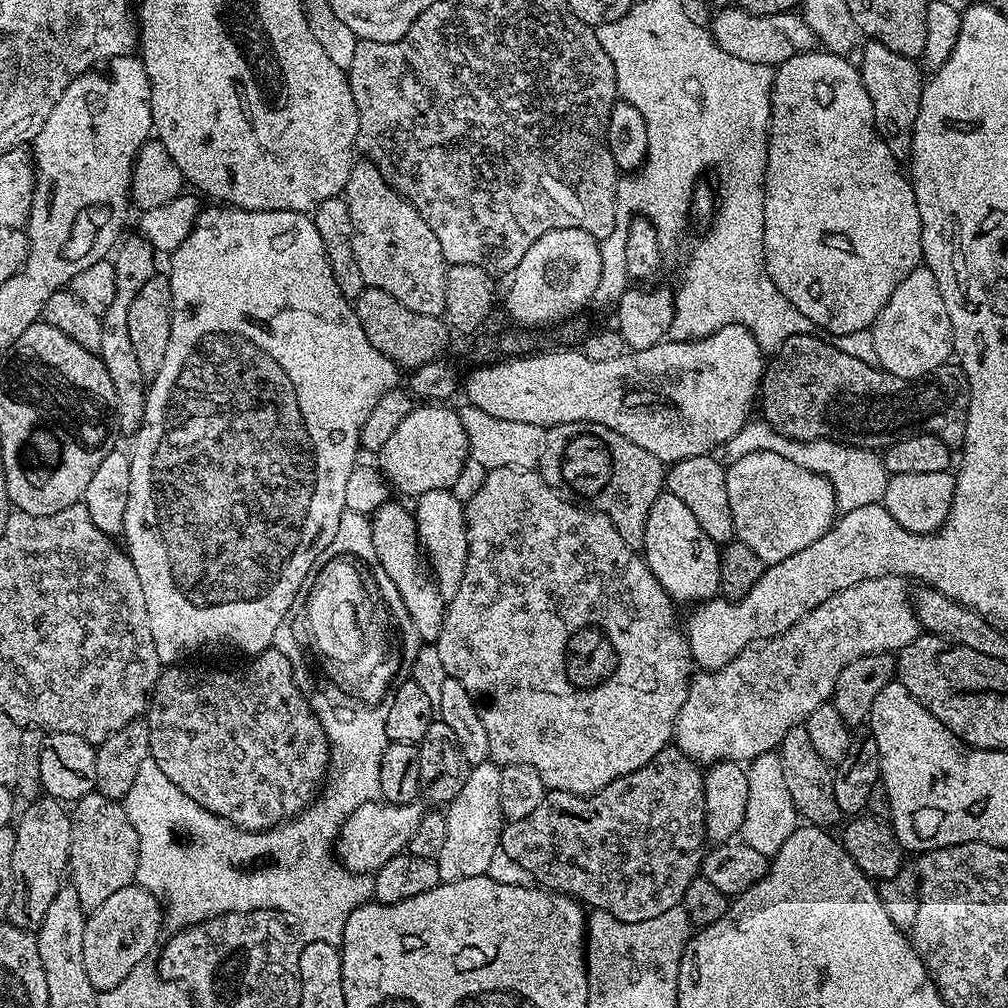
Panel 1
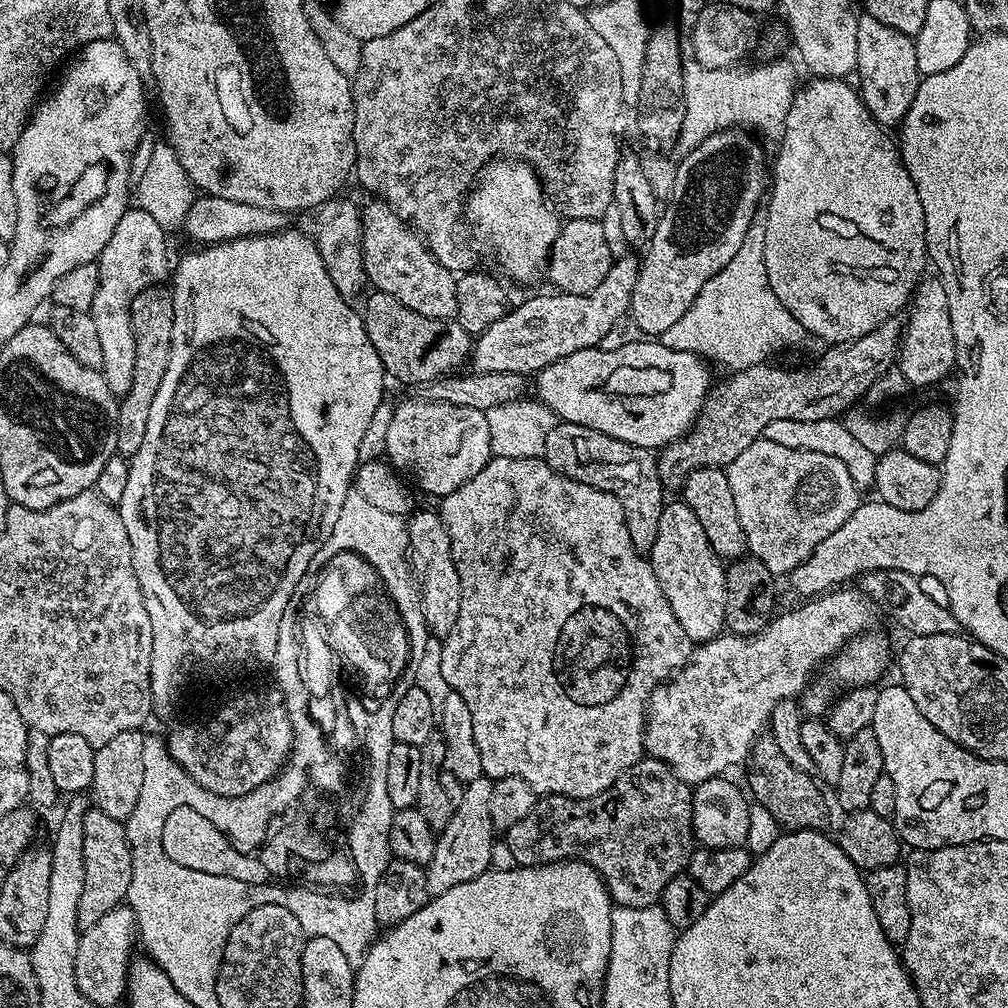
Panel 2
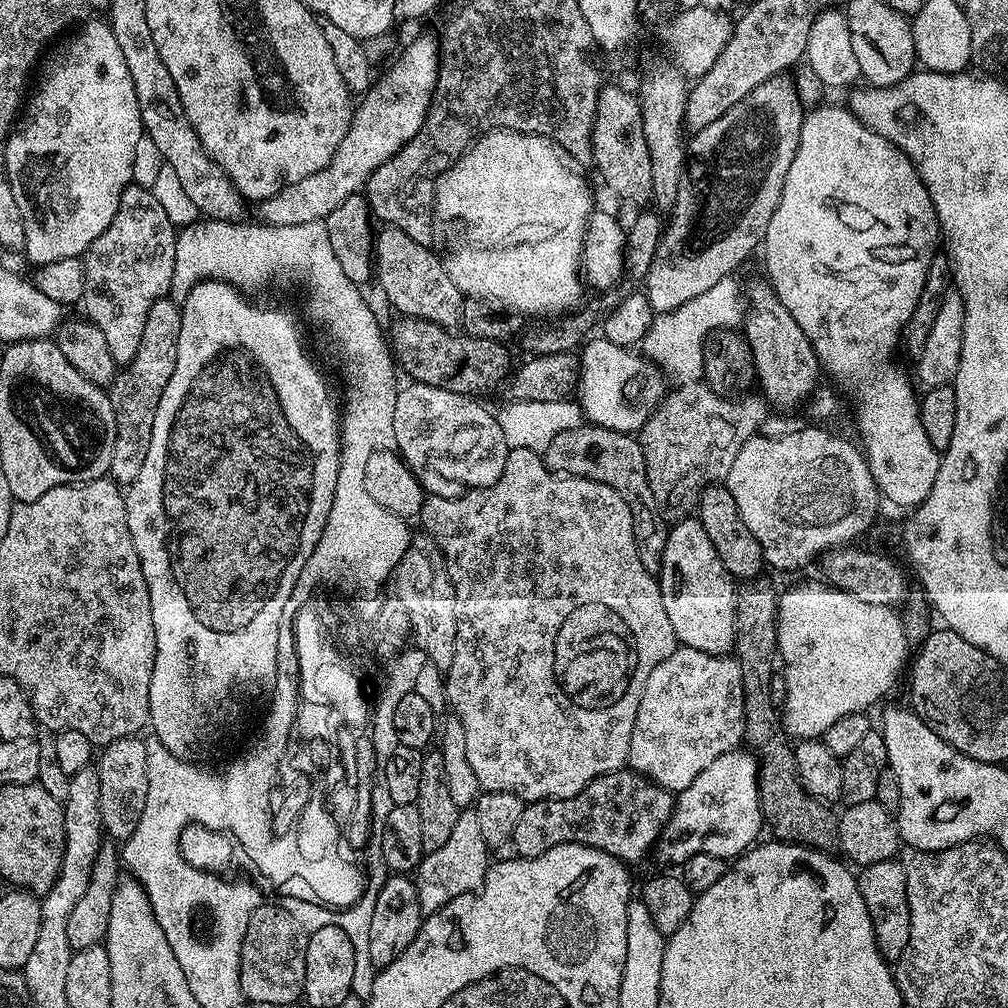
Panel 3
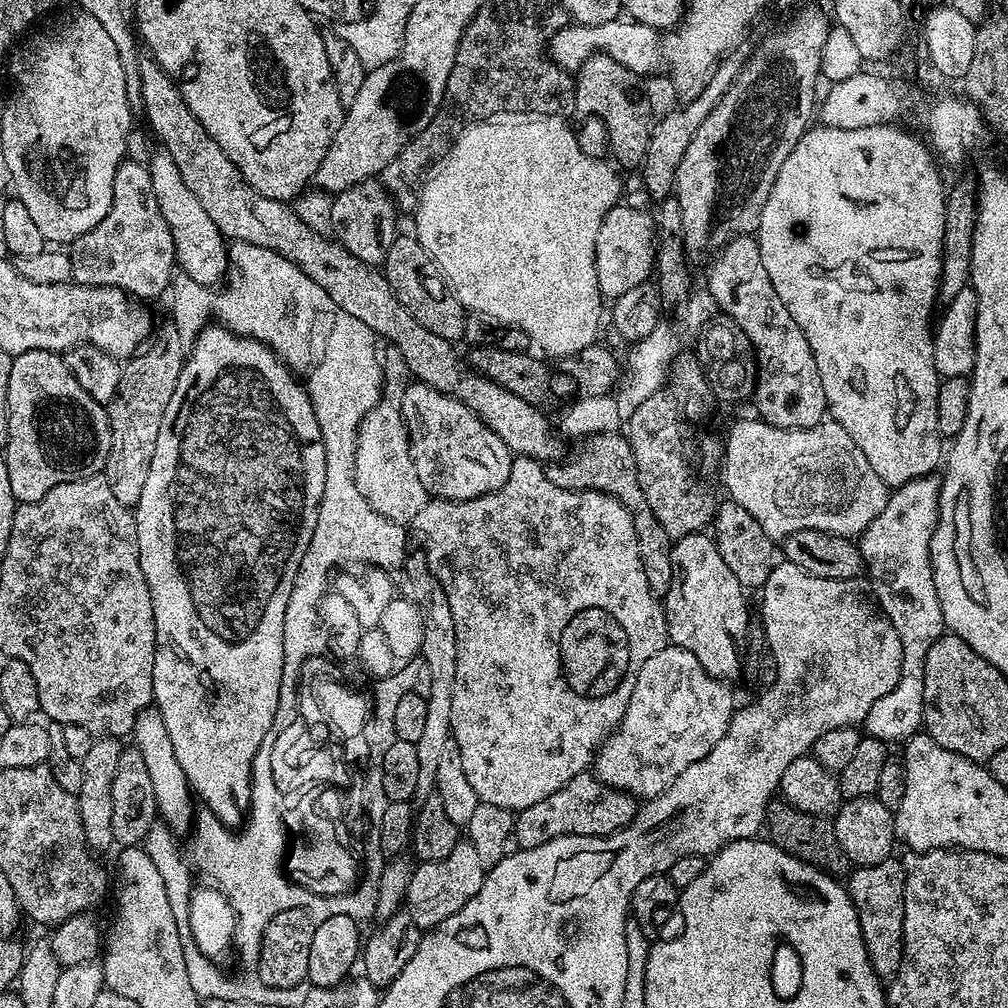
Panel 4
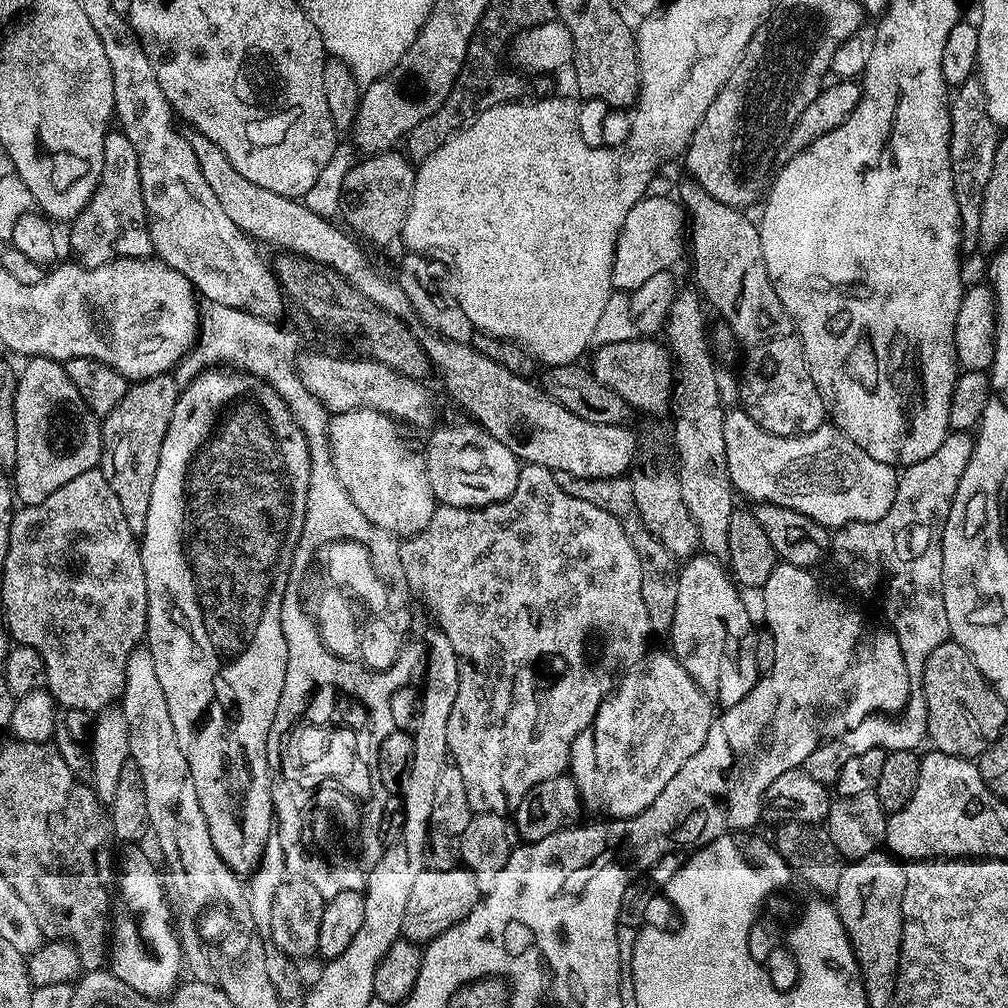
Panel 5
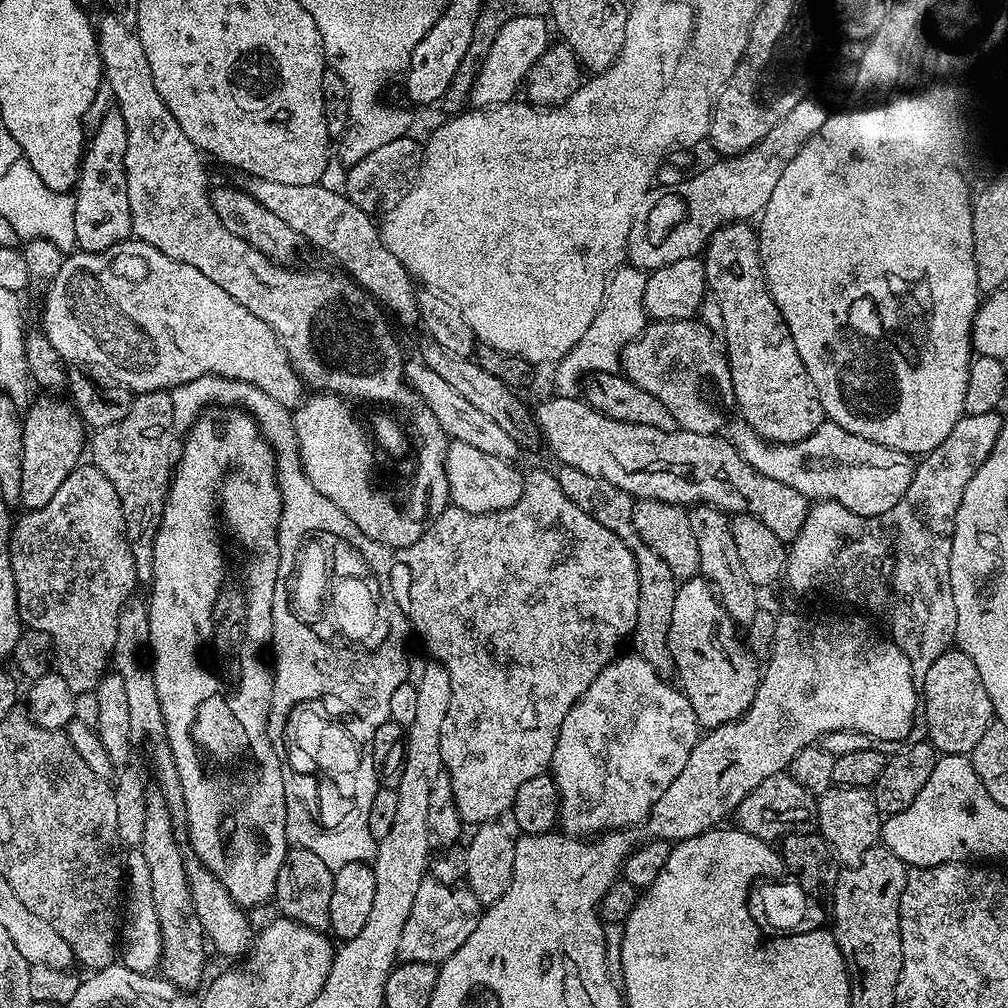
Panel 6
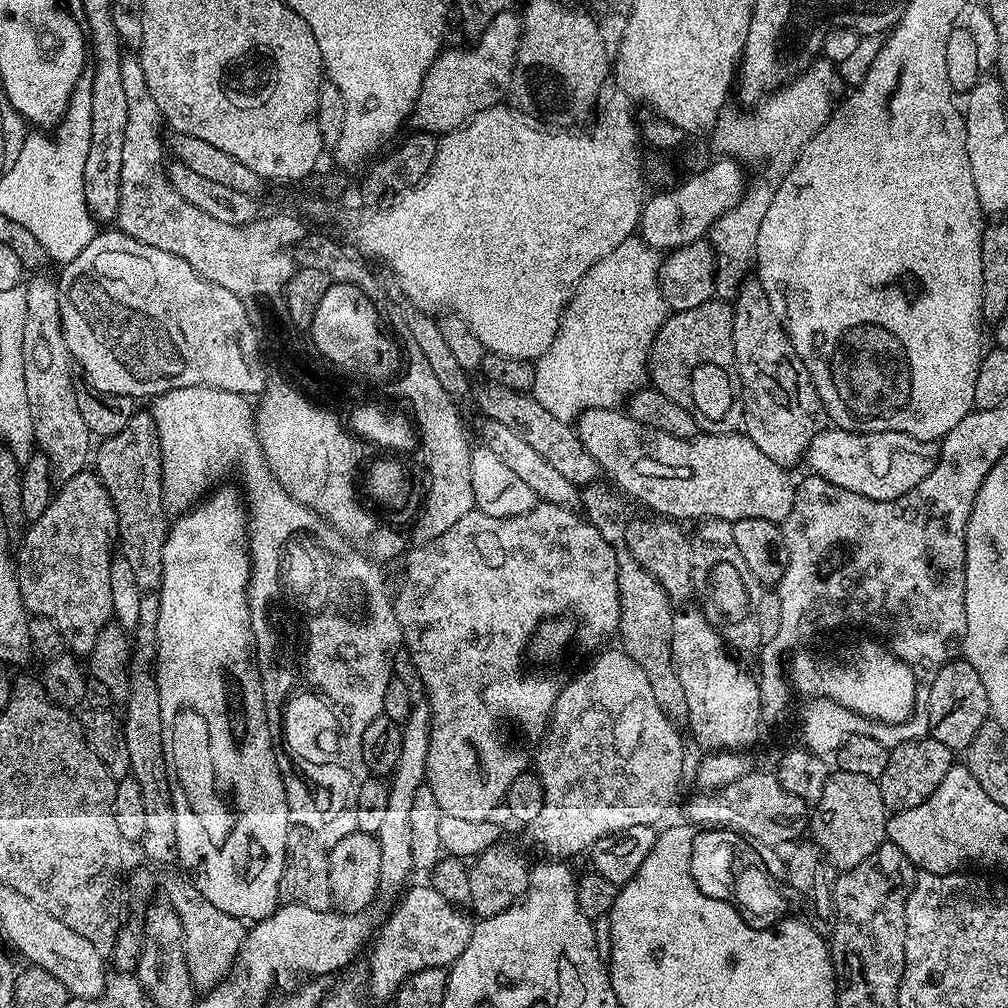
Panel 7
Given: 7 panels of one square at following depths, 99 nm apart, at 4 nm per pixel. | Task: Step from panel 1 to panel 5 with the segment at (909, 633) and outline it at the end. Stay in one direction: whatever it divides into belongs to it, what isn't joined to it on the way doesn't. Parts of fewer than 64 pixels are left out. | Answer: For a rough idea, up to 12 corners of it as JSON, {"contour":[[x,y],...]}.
{"contour":[[649,651],[574,738],[581,805],[625,820],[706,742],[713,701]]}

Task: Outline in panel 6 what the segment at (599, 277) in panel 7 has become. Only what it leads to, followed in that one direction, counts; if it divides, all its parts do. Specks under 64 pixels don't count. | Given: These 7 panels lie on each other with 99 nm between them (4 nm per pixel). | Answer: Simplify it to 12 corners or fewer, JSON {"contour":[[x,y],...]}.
{"contour":[[621,266],[578,346],[555,365],[573,395],[589,372],[616,372],[646,327],[648,277]]}

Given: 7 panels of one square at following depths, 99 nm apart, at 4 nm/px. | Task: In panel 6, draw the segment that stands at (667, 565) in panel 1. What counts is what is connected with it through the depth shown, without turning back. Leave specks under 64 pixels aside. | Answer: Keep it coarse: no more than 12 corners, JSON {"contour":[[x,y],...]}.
{"contour":[[703,578],[674,598],[668,645],[696,723],[737,720],[762,668]]}

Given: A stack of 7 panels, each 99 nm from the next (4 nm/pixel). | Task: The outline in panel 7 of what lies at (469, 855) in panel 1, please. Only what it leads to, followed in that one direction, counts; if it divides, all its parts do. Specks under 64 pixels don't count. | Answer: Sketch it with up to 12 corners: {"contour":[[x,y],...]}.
{"contour":[[434,887],[411,888],[368,972],[391,1001],[418,970],[447,969],[474,920]]}

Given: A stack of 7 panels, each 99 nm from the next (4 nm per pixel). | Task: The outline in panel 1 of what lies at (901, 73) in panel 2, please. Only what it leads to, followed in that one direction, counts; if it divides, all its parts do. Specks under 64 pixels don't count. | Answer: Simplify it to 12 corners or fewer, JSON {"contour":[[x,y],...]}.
{"contour":[[868,40],[858,60],[876,129],[912,155],[926,83],[913,57]]}

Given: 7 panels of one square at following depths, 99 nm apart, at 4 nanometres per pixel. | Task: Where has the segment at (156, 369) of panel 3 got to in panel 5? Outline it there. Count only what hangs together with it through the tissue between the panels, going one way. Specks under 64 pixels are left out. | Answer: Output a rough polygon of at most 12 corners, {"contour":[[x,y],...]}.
{"contour":[[175,375],[129,383],[103,417],[100,471],[143,536]]}

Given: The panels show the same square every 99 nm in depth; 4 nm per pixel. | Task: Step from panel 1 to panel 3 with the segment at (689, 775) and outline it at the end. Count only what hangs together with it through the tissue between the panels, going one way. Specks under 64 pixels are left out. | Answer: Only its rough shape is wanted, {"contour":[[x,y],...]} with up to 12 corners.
{"contour":[[611,772],[525,803],[510,844],[538,858],[585,844],[635,866],[673,793]]}

